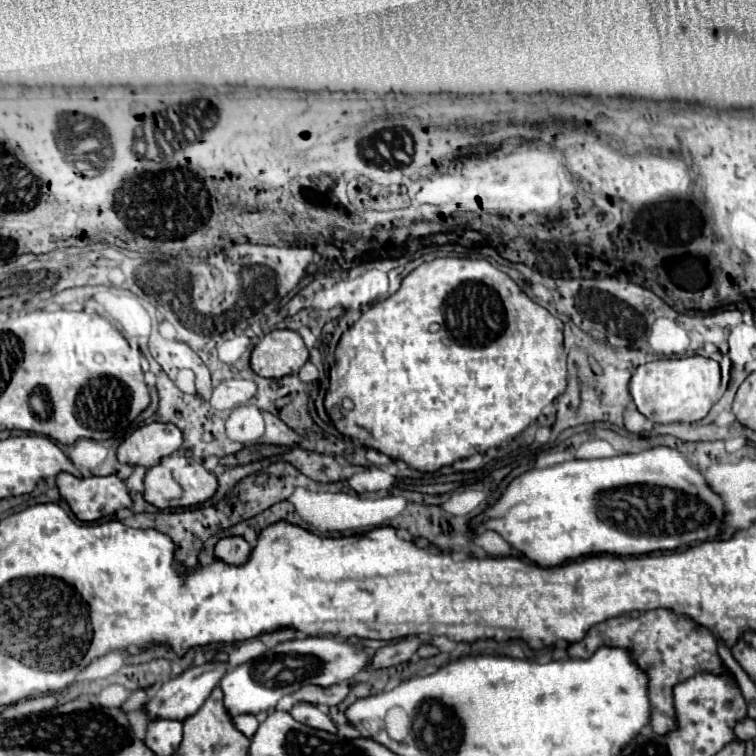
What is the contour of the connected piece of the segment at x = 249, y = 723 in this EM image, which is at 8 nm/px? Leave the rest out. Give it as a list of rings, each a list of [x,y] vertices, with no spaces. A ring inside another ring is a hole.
[[[240,714],[240,716],[234,718],[234,724],[236,724],[236,728],[238,728],[240,732],[244,732],[248,738],[252,738],[254,732],[256,732],[256,728],[258,728],[258,720],[256,720],[254,714]]]

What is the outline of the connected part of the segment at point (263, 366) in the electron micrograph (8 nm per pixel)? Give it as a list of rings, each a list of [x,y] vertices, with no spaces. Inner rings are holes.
[[[272,330],[252,350],[252,370],[264,378],[296,374],[308,360],[308,348],[294,330]]]

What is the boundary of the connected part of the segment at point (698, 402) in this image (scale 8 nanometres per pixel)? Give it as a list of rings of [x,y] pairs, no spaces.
[[[704,356],[664,358],[638,366],[630,380],[630,394],[636,408],[658,424],[672,422],[698,422],[720,400],[720,366],[716,360]]]

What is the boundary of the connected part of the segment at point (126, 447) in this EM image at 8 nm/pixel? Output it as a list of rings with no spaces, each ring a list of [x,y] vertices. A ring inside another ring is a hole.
[[[152,422],[132,432],[118,448],[118,460],[130,466],[154,466],[182,446],[182,432],[174,424]]]

